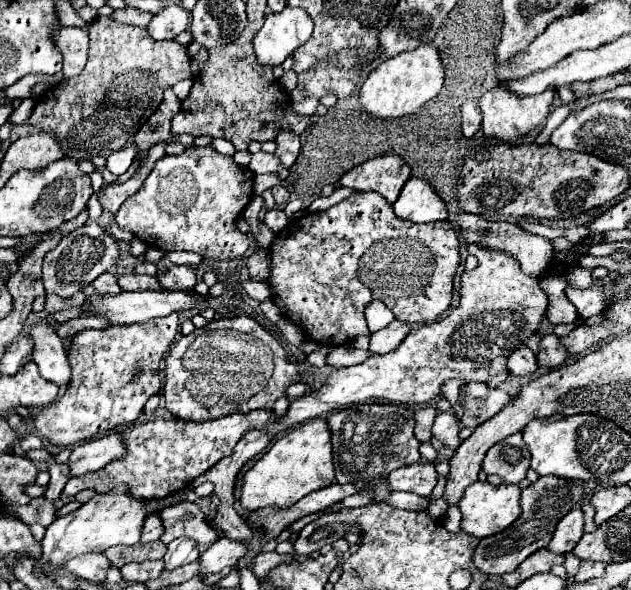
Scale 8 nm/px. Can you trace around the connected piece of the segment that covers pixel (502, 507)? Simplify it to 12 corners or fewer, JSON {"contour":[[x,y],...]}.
{"contour":[[476,481],[464,491],[462,529],[478,539],[522,513],[520,485]]}

